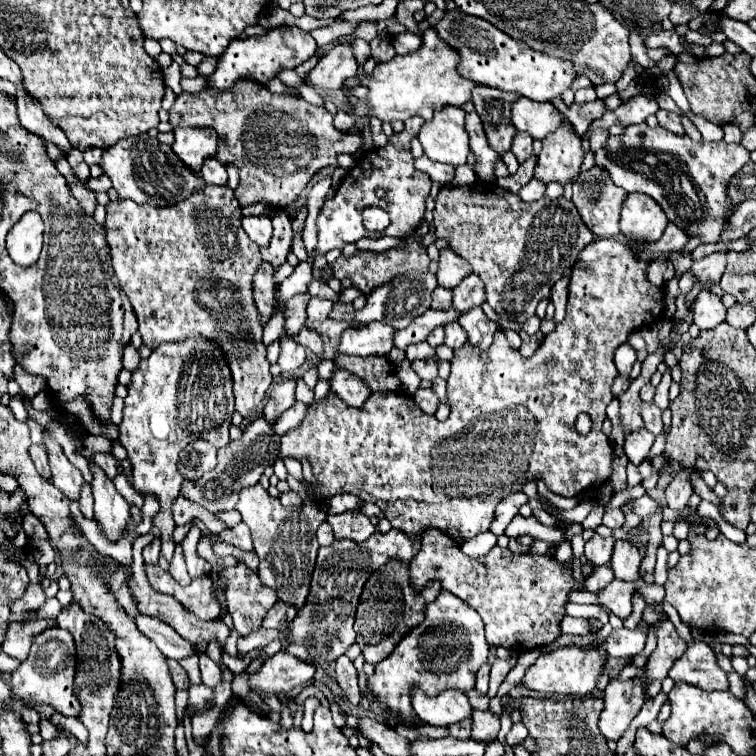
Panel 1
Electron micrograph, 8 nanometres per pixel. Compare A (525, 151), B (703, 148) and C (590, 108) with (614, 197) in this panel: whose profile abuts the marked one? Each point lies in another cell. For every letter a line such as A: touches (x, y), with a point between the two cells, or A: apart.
A: apart
B: touches (610, 177)
C: apart

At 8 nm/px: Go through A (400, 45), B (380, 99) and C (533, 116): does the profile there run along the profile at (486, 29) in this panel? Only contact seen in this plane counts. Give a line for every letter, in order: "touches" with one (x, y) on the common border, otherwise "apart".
A: apart
B: touches (459, 57)
C: touches (533, 99)

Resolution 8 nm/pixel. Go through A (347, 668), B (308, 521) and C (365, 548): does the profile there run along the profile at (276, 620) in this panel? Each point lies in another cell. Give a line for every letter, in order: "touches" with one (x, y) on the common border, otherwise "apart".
A: apart
B: touches (288, 602)
C: touches (286, 622)

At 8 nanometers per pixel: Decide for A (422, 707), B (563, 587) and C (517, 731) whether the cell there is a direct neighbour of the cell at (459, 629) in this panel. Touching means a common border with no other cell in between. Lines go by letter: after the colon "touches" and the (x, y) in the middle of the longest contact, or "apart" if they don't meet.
A: touches (429, 696)
B: touches (474, 609)
C: apart

